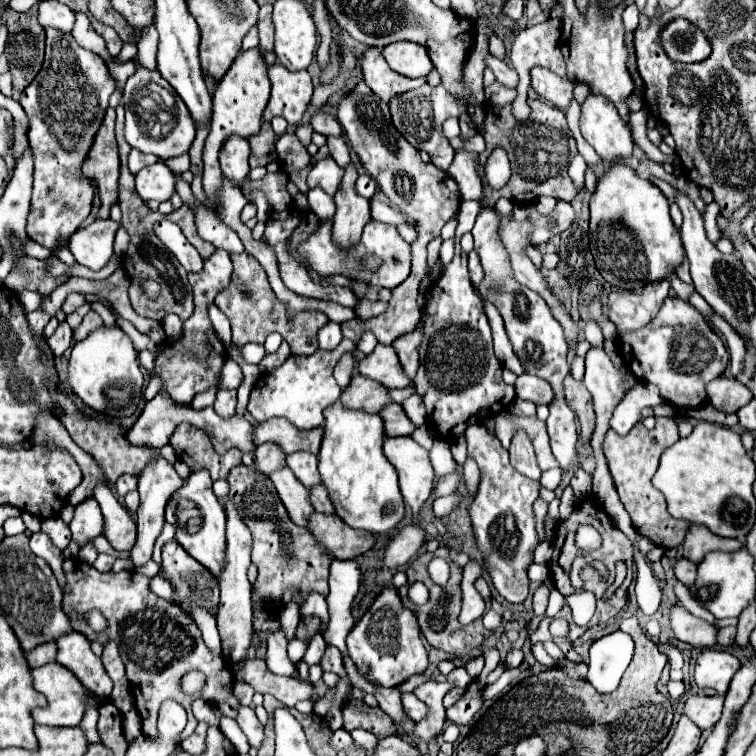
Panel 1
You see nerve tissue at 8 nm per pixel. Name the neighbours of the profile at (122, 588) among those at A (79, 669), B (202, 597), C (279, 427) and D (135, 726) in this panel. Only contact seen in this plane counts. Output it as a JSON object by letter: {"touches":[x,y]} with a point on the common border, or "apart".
{"A":{"touches":[82,634]},"B":{"touches":[180,608]},"C":"apart","D":{"touches":[141,720]}}

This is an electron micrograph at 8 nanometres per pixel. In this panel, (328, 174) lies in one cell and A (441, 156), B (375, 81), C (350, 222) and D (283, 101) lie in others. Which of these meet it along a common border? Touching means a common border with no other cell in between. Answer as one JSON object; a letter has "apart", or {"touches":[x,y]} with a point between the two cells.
{"A":"apart","B":"apart","C":{"touches":[339,182]},"D":"apart"}

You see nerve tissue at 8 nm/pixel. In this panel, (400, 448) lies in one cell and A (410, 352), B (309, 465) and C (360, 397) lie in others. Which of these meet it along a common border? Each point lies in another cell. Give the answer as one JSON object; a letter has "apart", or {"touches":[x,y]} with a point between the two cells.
{"A":"apart","B":"apart","C":"apart"}

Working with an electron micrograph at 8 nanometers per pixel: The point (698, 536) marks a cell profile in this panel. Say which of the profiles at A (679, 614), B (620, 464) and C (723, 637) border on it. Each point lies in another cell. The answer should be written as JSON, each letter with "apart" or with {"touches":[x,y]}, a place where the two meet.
{"A":"apart","B":{"touches":[684,535]},"C":"apart"}

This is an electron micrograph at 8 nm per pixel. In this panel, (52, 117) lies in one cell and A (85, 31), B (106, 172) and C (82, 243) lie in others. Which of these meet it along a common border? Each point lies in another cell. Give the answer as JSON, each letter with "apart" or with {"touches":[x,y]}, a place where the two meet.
{"A":{"touches":[87,48]},"B":{"touches":[87,154]},"C":{"touches":[73,233]}}

